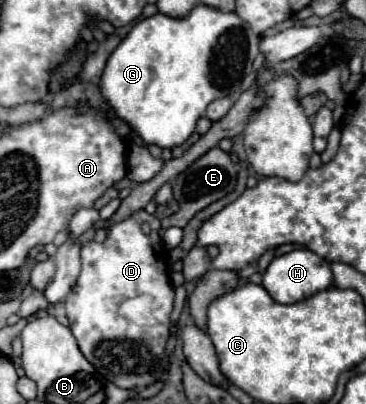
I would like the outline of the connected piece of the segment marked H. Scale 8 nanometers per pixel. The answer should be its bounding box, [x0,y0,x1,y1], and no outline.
[263,248,333,304]

